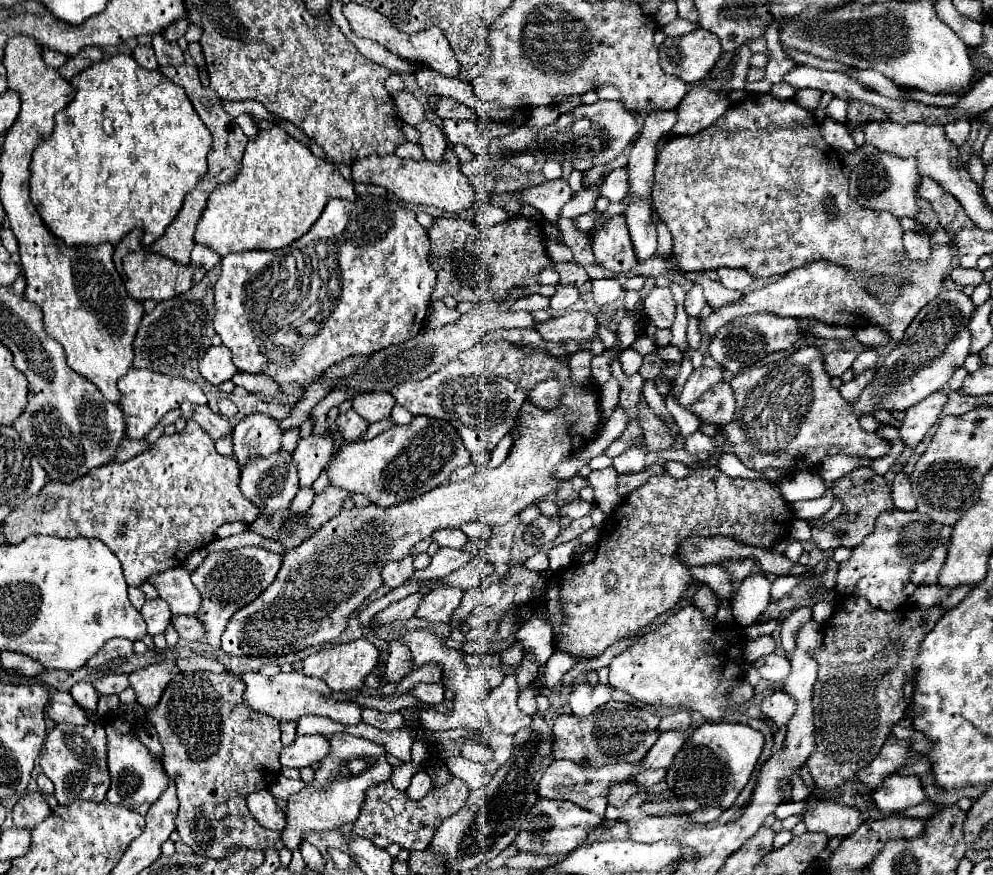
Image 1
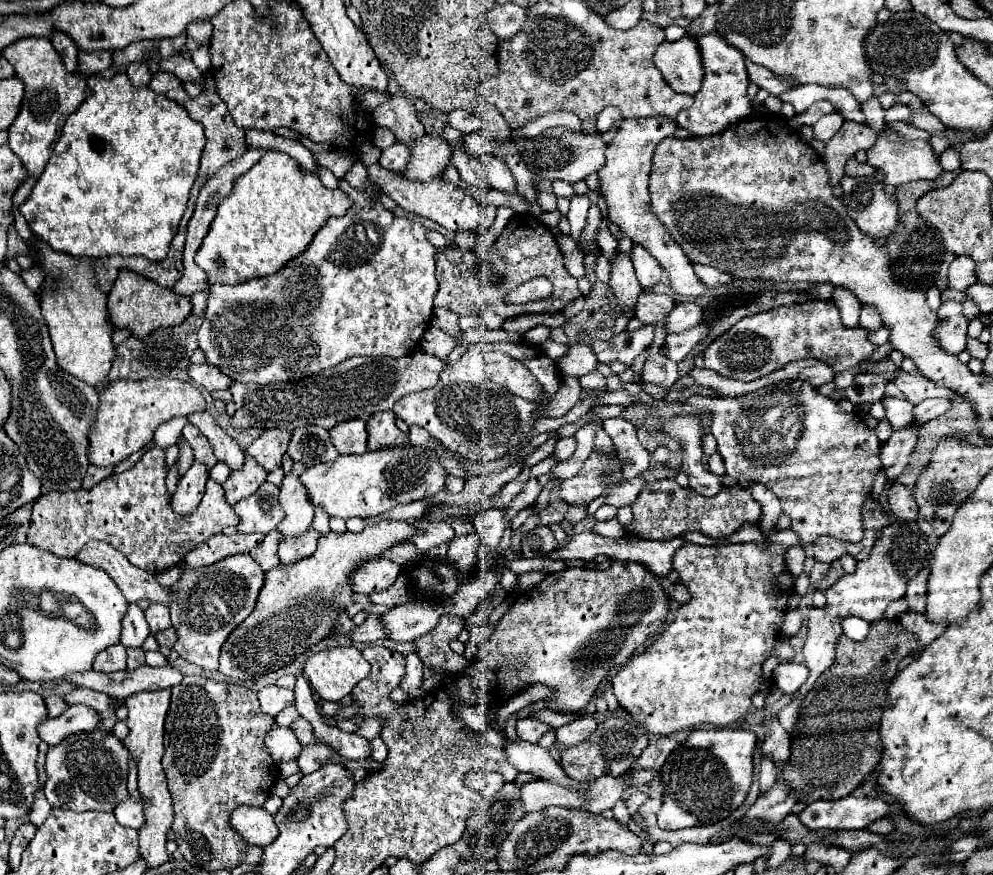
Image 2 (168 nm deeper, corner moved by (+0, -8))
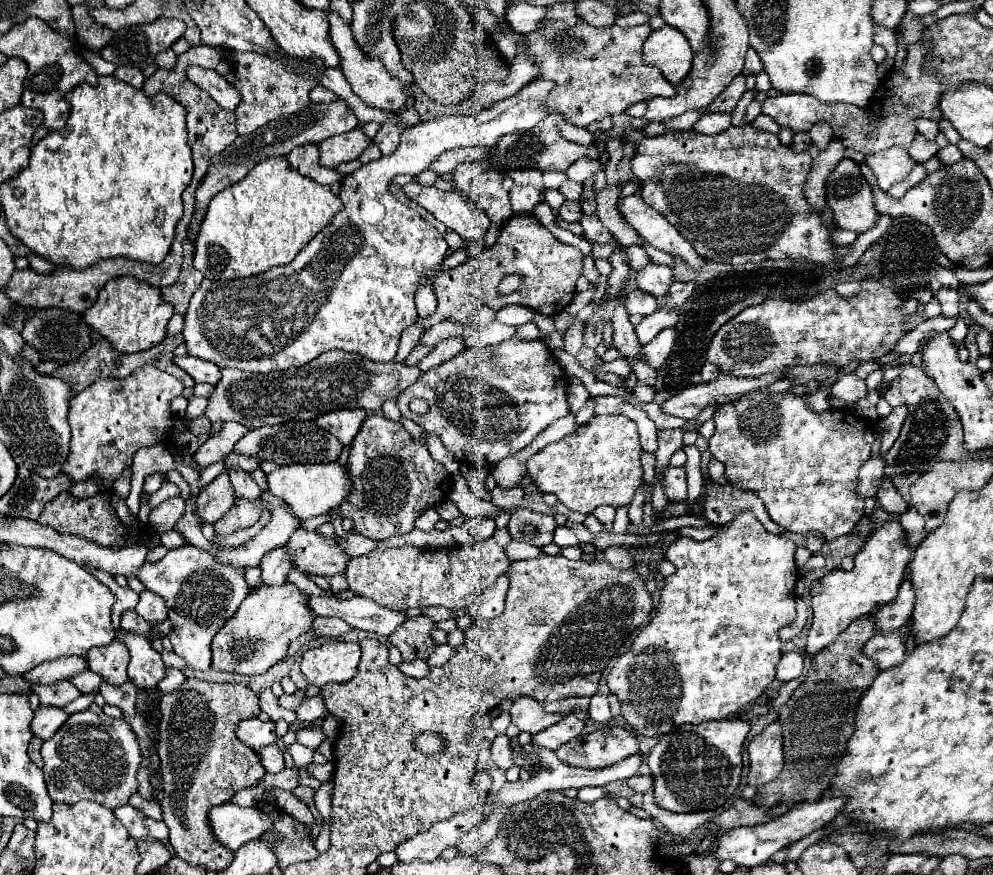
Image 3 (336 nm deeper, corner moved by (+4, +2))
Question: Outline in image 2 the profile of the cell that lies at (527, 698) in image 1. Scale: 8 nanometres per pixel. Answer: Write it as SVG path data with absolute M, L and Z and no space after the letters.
M541 709L541 711L535 711L535 713L531 713L531 717L533 717L533 719L537 719L537 721L543 721L543 723L551 725L553 729L559 729L561 725L567 725L567 723L571 723L571 721L574 721L581 716L581 713L561 715L561 713L555 713L555 711L551 711L551 709Z

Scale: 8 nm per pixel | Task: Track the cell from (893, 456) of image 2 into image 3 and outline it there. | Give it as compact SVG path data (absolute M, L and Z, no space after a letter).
M871 457L861 469L859 469L859 481L857 481L857 495L867 499L875 497L879 485L883 481L883 457Z

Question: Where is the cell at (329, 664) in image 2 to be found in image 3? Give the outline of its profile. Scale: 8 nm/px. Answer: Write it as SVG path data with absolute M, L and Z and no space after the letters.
M333 641L309 649L301 657L301 671L307 681L315 687L327 683L345 683L353 677L355 667L361 659L359 643Z

